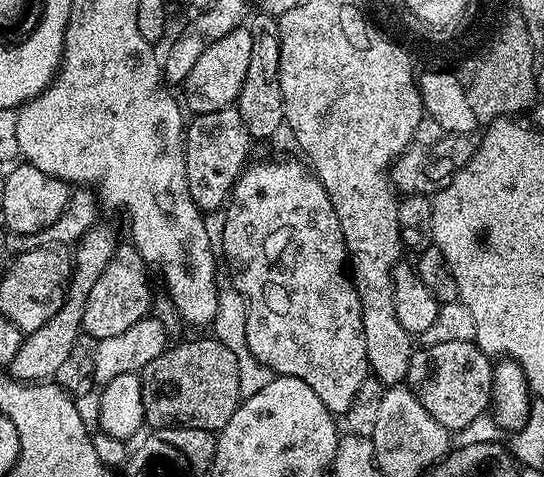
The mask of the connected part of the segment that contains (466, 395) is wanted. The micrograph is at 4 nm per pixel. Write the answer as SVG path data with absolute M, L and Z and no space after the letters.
M442 341L442 345L421 346L413 350L410 369L408 370L407 386L411 387L418 401L438 421L438 425L445 427L449 433L467 432L470 421L474 417L485 414L492 402L492 369L493 360L484 350L477 347L475 342L466 341Z

